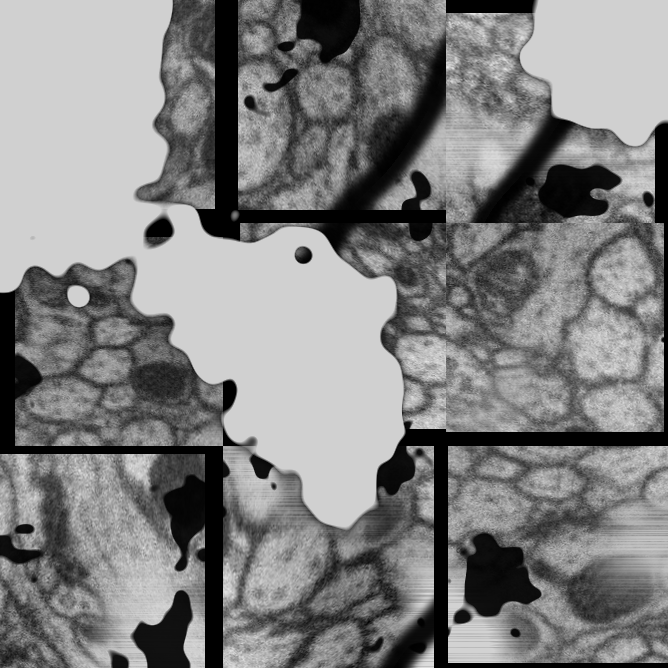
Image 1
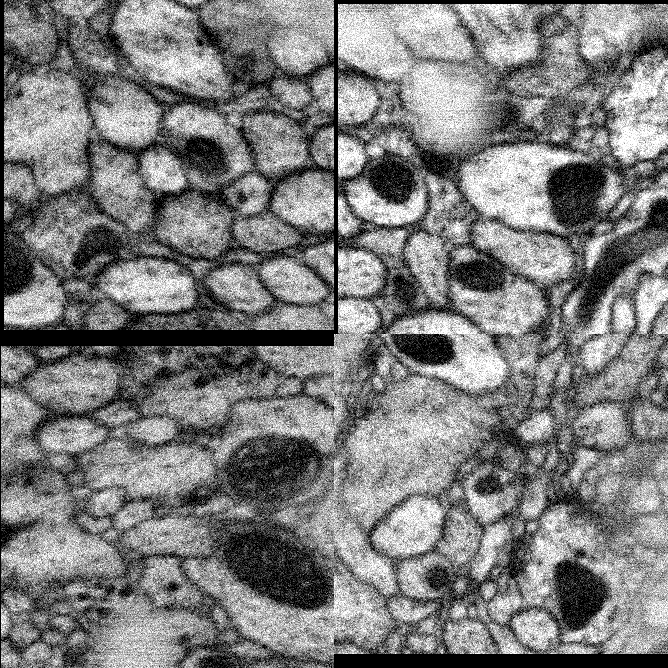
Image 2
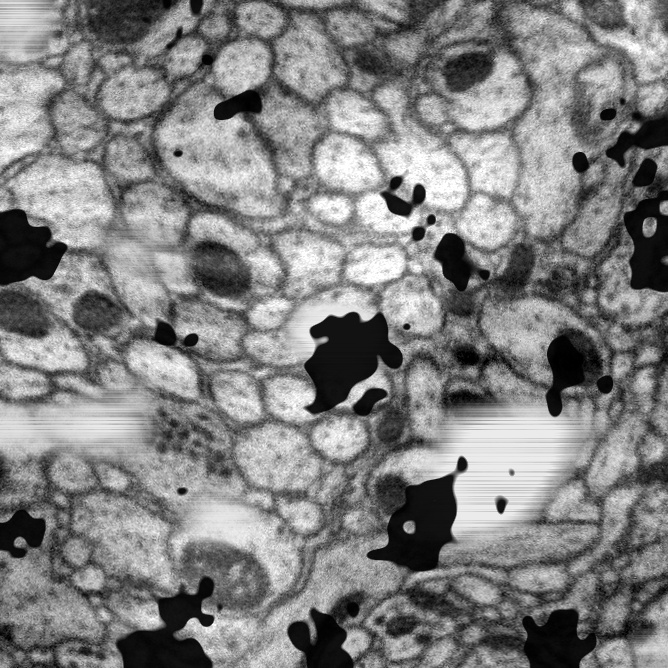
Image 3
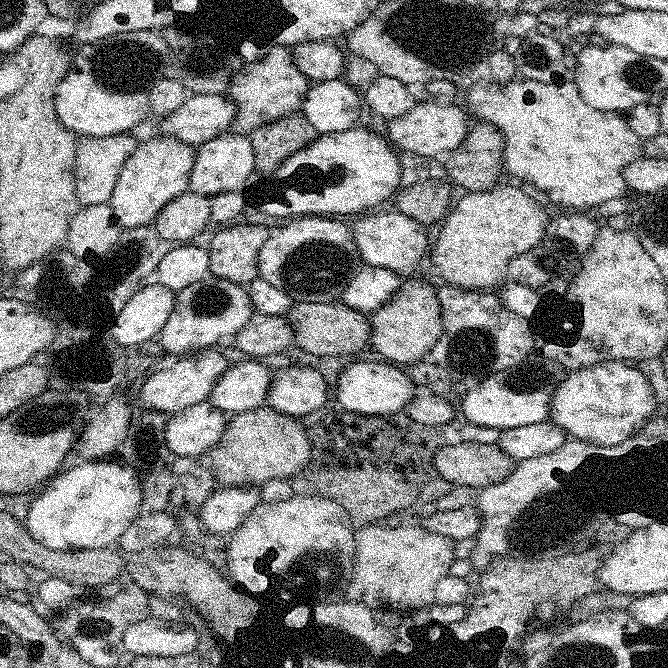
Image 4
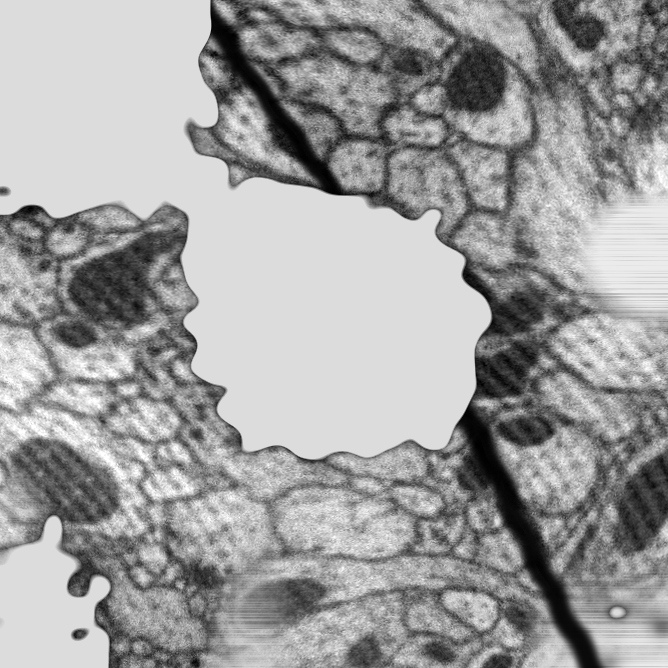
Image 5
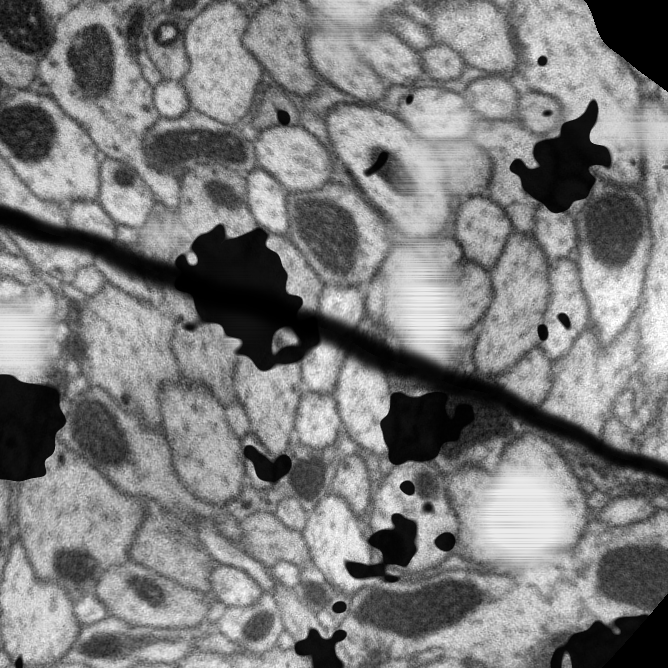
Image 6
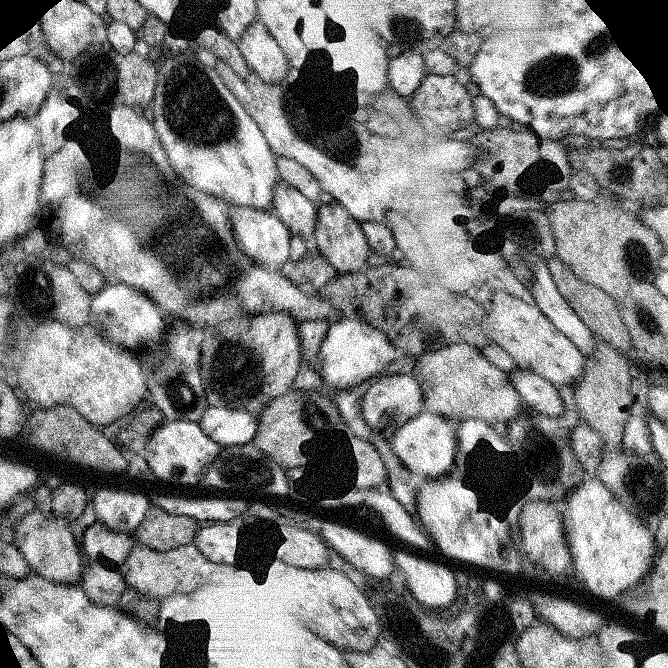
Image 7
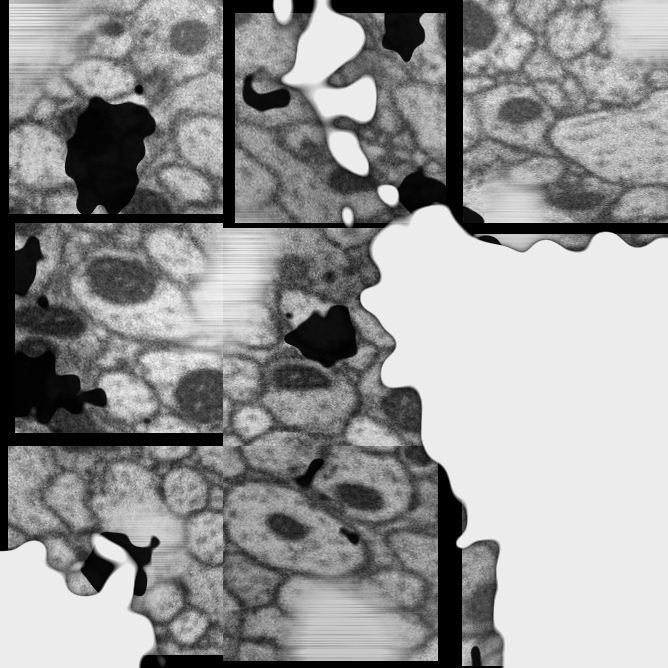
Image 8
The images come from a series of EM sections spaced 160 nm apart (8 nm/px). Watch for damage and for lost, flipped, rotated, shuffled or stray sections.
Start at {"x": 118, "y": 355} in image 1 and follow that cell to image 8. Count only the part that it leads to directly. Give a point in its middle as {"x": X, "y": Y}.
{"x": 214, "y": 536}

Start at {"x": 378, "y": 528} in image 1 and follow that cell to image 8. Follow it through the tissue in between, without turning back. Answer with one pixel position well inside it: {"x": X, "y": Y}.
{"x": 251, "y": 419}

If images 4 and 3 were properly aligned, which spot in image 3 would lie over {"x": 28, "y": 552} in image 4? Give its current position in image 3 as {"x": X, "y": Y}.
{"x": 492, "y": 557}

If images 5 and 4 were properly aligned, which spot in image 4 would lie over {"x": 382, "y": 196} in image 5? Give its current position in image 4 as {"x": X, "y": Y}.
{"x": 178, "y": 199}

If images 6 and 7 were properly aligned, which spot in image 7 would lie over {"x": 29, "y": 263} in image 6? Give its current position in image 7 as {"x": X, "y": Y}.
{"x": 387, "y": 135}

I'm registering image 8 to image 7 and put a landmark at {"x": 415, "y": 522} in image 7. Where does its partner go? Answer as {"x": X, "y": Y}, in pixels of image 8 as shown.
{"x": 201, "y": 353}

